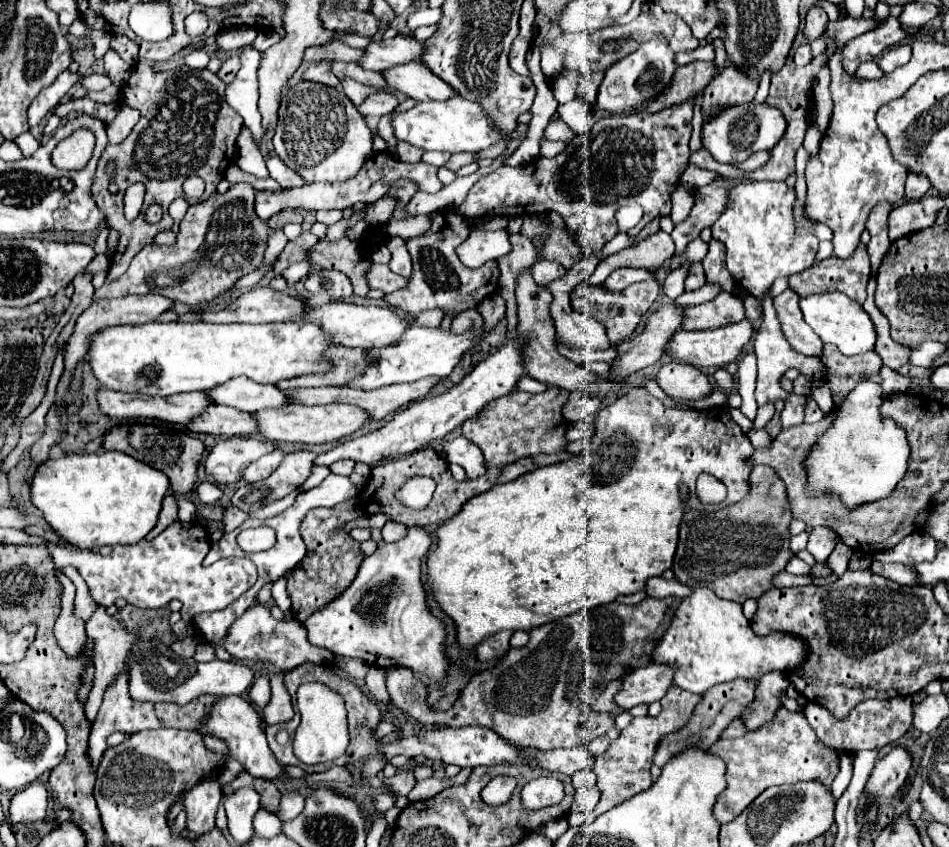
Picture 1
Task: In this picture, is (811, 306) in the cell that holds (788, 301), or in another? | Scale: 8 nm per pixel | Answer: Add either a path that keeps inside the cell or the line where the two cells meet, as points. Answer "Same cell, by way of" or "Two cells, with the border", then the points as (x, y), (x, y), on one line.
Two cells, with the border (801, 298), (799, 304), (804, 321), (820, 337), (823, 344)

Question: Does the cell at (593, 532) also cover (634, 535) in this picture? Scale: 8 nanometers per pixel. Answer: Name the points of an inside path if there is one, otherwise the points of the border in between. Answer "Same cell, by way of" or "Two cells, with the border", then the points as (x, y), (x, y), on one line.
Same cell, by way of (614, 537)

